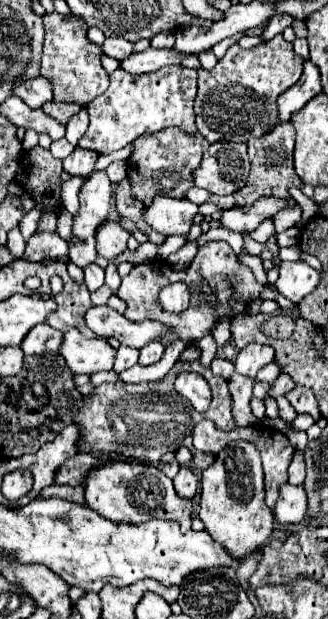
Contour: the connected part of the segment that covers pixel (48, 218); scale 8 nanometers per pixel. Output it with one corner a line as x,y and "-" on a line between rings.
34,146
32,150
24,152
24,156
20,158
20,168
16,174
16,182
28,192
28,196
34,200
34,206
42,210
42,216
38,220
38,232
56,232
56,222
58,216
62,212
62,178
60,174
64,172
62,168
62,160
54,158
50,154
50,150
42,148
42,146

